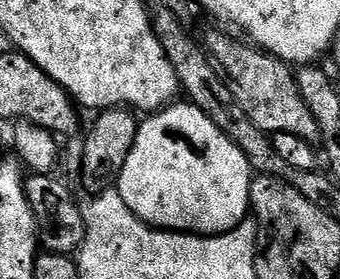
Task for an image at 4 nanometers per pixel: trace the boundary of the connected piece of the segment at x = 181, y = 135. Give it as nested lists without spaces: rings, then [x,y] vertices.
[[[178,100],[171,105],[165,106],[162,110],[153,111],[149,116],[141,119],[138,135],[136,136],[136,144],[132,144],[132,148],[128,152],[128,160],[124,164],[124,172],[120,172],[116,189],[120,192],[124,204],[128,208],[132,208],[132,212],[150,226],[154,226],[158,230],[172,230],[179,234],[209,236],[211,234],[227,234],[229,230],[234,230],[240,223],[247,221],[248,215],[252,210],[250,205],[251,181],[250,162],[244,156],[244,152],[240,152],[238,145],[228,136],[224,136],[224,132],[220,132],[220,128],[216,128],[216,124],[212,124],[212,120],[208,116],[204,116],[204,112],[200,112],[200,108],[196,108],[193,102]]]

